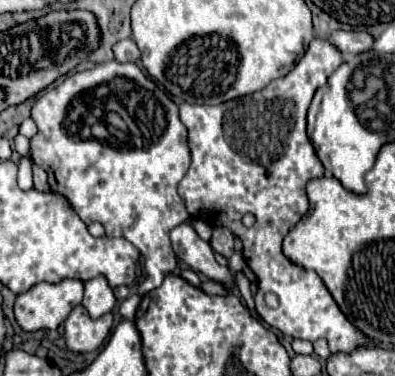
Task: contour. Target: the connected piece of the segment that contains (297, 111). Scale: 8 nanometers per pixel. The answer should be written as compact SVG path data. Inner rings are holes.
M317 37L309 43L299 63L285 77L269 83L269 87L221 105L183 103L179 107L181 121L189 131L189 147L191 147L191 167L179 183L179 195L185 199L187 211L191 213L191 217L209 219L207 223L211 227L213 225L229 227L243 241L245 263L251 267L251 271L257 277L257 293L253 297L255 307L267 325L279 329L283 335L289 335L293 339L307 339L307 341L327 339L329 349L333 353L335 351L349 353L359 345L367 345L367 337L361 335L345 319L345 315L341 315L337 303L333 303L333 297L329 295L327 287L321 283L317 275L307 275L305 269L285 259L285 255L281 253L281 241L309 211L309 201L305 193L307 183L311 179L323 177L323 165L317 159L315 149L309 143L305 133L305 115L313 99L313 93L329 79L329 75L341 63L343 63L343 53L329 39ZM245 213L255 215L253 227L243 227L241 219ZM269 291L279 297L279 305L275 309L267 307L265 303L265 293Z

